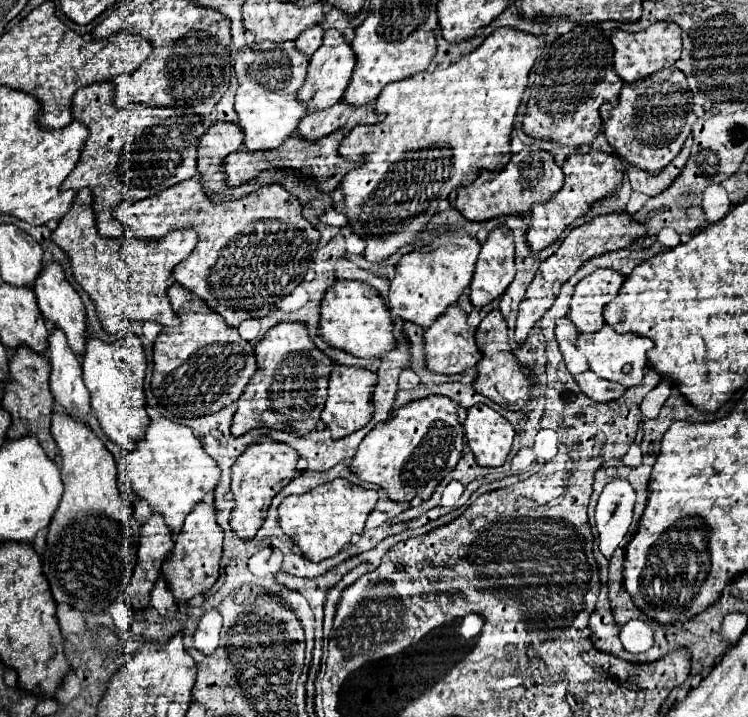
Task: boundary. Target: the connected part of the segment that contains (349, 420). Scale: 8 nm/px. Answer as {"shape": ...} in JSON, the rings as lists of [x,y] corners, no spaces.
{"shape":[[[335,364],[329,376],[329,396],[325,402],[325,408],[321,412],[321,420],[325,426],[331,430],[331,436],[343,438],[359,428],[363,428],[371,416],[373,416],[373,386],[375,386],[375,372],[367,368],[357,368],[357,366],[345,366],[345,364]]]}

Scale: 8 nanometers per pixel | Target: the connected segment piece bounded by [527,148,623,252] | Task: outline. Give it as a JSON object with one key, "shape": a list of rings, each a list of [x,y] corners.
{"shape":[[[593,148],[587,154],[581,154],[581,152],[571,154],[563,162],[561,168],[565,172],[563,188],[555,196],[551,196],[547,204],[535,204],[535,208],[531,208],[531,224],[527,230],[527,242],[533,252],[539,252],[547,248],[549,244],[553,244],[561,236],[565,226],[569,226],[575,218],[583,216],[595,200],[601,200],[603,196],[613,194],[621,186],[621,180],[623,180],[623,162],[619,160],[619,156],[593,150]]]}

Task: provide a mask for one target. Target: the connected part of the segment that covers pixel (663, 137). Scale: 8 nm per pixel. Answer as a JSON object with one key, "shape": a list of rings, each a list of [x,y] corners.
{"shape":[[[677,68],[655,72],[655,76],[639,80],[639,84],[625,84],[621,88],[619,104],[613,106],[605,102],[601,118],[603,132],[615,152],[651,174],[659,174],[679,154],[691,126],[697,120],[693,114],[693,92],[689,90],[683,72]]]}

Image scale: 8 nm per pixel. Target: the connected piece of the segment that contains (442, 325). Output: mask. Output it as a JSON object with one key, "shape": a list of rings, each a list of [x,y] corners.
{"shape":[[[451,304],[447,308],[445,316],[441,316],[435,324],[431,324],[425,334],[425,356],[427,356],[427,368],[439,374],[461,374],[469,368],[473,368],[481,360],[481,352],[475,344],[475,330],[467,322],[467,314],[461,306]]]}

